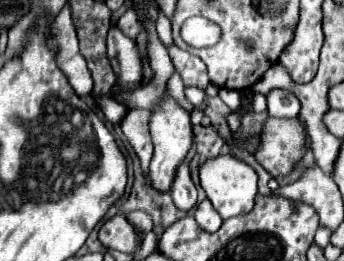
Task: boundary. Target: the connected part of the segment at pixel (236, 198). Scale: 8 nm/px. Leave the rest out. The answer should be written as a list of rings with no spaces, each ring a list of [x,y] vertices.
[[[216,156],[216,158],[210,158],[206,162],[200,164],[198,168],[198,174],[200,174],[200,186],[206,194],[206,198],[212,202],[212,206],[218,210],[218,214],[228,220],[232,216],[238,216],[238,214],[246,214],[252,210],[254,206],[254,196],[258,192],[258,174],[254,172],[254,168],[250,168],[248,164],[232,158],[232,156]]]

